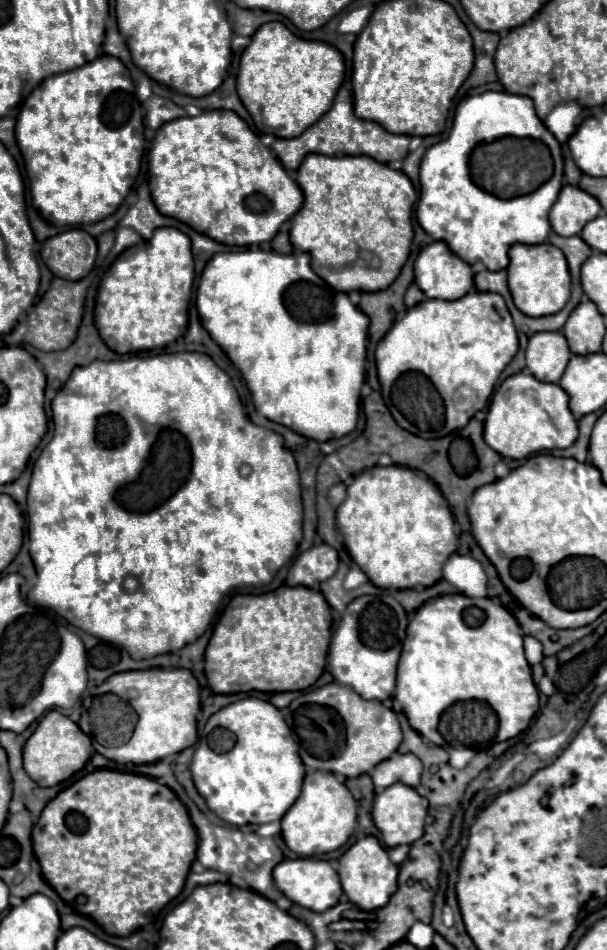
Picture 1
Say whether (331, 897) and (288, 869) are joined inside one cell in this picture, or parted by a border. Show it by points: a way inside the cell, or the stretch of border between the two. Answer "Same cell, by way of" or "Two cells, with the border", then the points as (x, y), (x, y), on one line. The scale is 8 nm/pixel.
Same cell, by way of (310, 884)

